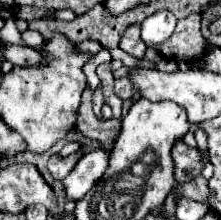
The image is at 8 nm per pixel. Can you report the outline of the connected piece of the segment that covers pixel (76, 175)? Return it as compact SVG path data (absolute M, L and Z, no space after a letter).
M102 149L82 155L78 163L74 165L74 169L70 171L70 175L62 179L66 199L80 201L94 187L94 183L102 177L102 173L106 171L106 163L108 163L108 153Z

